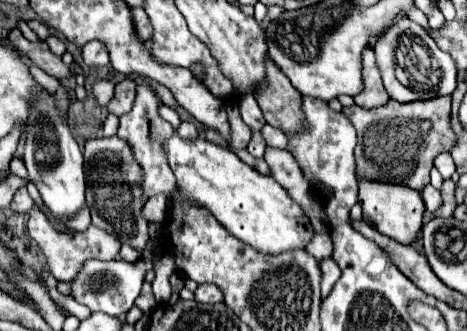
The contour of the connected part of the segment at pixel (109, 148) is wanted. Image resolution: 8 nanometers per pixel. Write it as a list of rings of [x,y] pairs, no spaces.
[[[96,138],[84,146],[84,172],[86,172],[86,206],[92,214],[92,224],[114,234],[122,244],[130,244],[142,252],[150,240],[148,222],[142,218],[140,184],[142,170],[136,164],[132,150],[124,140]]]

